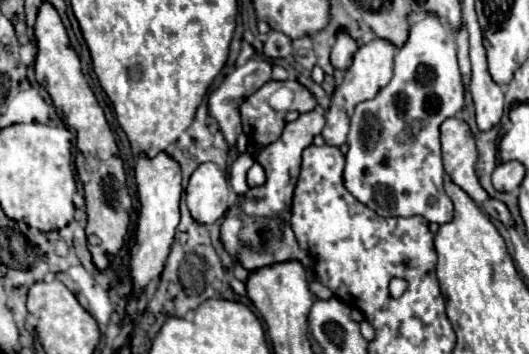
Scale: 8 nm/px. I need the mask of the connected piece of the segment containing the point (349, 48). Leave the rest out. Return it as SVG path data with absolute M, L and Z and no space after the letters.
M339 32L337 34L337 42L331 48L331 64L337 70L347 70L351 66L351 56L357 52L357 42L347 34L347 32Z

